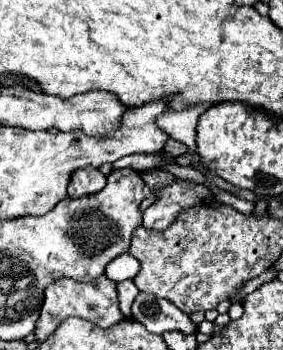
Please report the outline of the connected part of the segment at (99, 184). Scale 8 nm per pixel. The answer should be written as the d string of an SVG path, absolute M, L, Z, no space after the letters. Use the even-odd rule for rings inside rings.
M85 167L79 169L69 181L69 197L79 199L91 193L99 193L105 187L105 175L99 169Z

